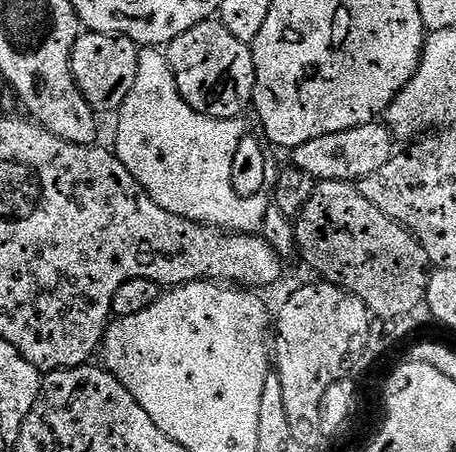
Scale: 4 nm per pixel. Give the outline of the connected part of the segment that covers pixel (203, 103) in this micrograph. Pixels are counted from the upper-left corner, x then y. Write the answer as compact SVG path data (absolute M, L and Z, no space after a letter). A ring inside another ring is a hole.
M217 18L192 25L188 33L180 33L164 51L182 100L196 113L213 119L237 119L254 98L254 52L251 44L228 33Z

